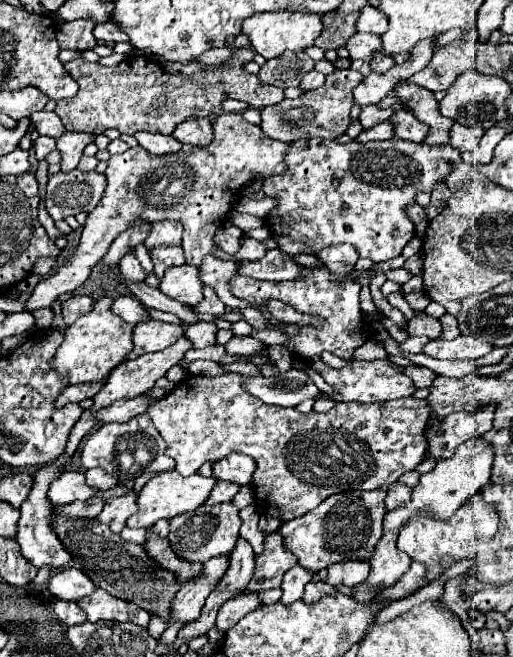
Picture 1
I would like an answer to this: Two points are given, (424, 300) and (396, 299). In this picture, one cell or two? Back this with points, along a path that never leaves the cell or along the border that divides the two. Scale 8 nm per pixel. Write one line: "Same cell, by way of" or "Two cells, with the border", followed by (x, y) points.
Two cells, with the border (404, 293), (404, 298), (406, 298), (406, 302), (408, 302), (408, 304), (410, 304), (410, 306), (412, 307), (412, 310), (415, 311)

